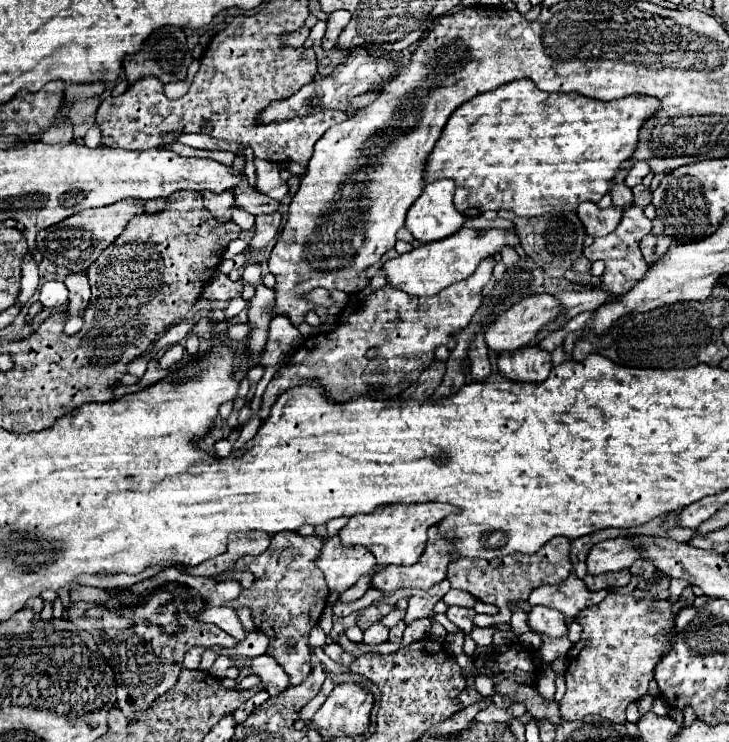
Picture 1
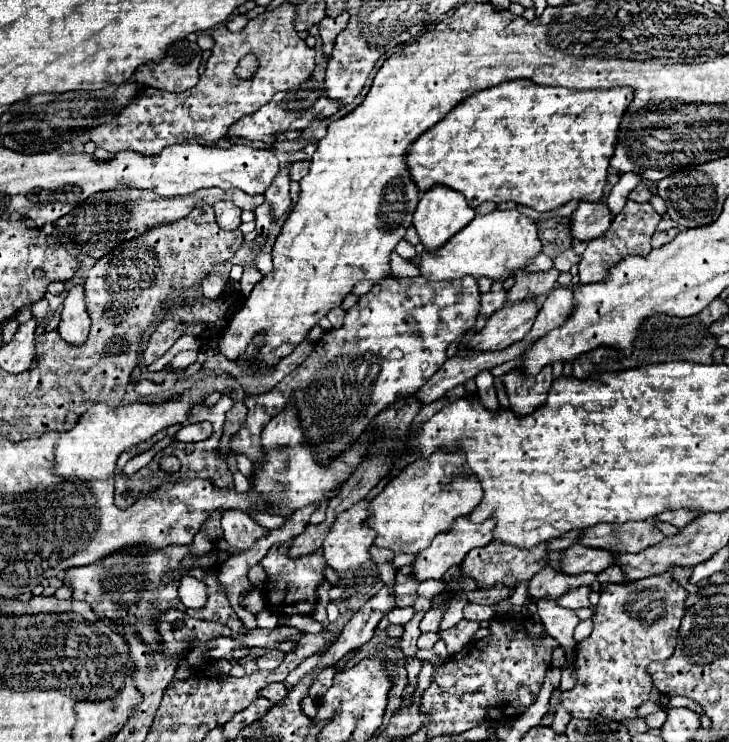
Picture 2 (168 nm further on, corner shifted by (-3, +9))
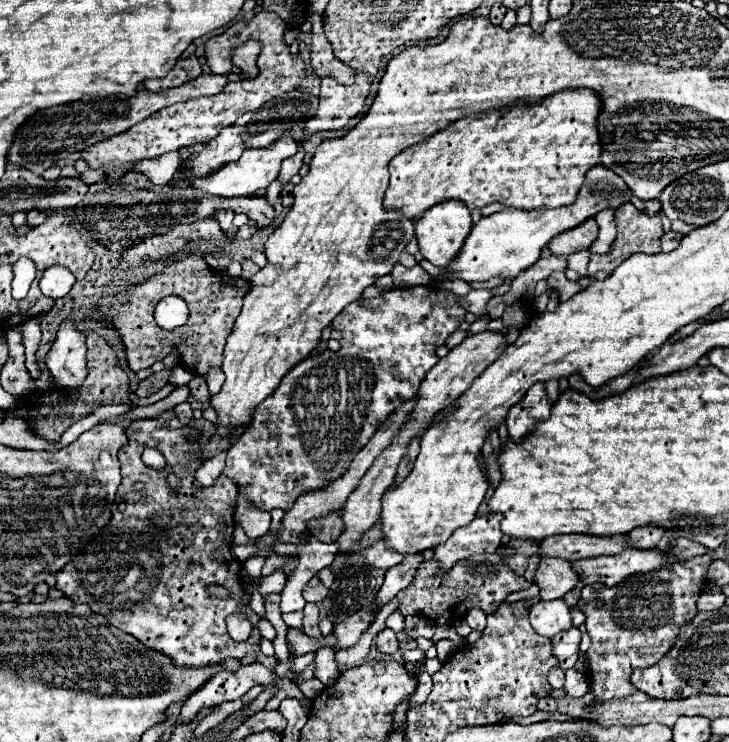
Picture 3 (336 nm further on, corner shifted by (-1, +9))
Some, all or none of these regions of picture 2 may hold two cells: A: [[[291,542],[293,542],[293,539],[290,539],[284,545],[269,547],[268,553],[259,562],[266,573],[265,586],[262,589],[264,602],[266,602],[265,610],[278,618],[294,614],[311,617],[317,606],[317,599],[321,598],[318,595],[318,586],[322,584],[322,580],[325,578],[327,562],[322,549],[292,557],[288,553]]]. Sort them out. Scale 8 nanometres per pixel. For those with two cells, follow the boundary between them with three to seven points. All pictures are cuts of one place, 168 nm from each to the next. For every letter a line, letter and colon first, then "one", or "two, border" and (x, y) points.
A: one

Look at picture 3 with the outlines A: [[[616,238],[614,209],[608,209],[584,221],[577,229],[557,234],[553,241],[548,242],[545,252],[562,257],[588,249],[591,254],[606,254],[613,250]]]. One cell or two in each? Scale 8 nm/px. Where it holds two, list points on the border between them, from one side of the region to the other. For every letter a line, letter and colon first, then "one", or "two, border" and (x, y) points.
A: two, border (593, 218), (597, 225), (597, 234), (589, 248)

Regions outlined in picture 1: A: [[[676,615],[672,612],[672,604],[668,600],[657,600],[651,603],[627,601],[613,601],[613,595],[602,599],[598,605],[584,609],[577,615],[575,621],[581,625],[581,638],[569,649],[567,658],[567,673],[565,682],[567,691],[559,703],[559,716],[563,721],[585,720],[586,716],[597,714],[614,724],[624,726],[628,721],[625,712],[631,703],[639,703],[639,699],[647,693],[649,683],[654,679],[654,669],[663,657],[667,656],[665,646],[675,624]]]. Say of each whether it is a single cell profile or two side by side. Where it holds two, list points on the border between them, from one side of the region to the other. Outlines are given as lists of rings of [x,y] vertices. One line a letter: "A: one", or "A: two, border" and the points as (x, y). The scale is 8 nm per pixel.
A: one

